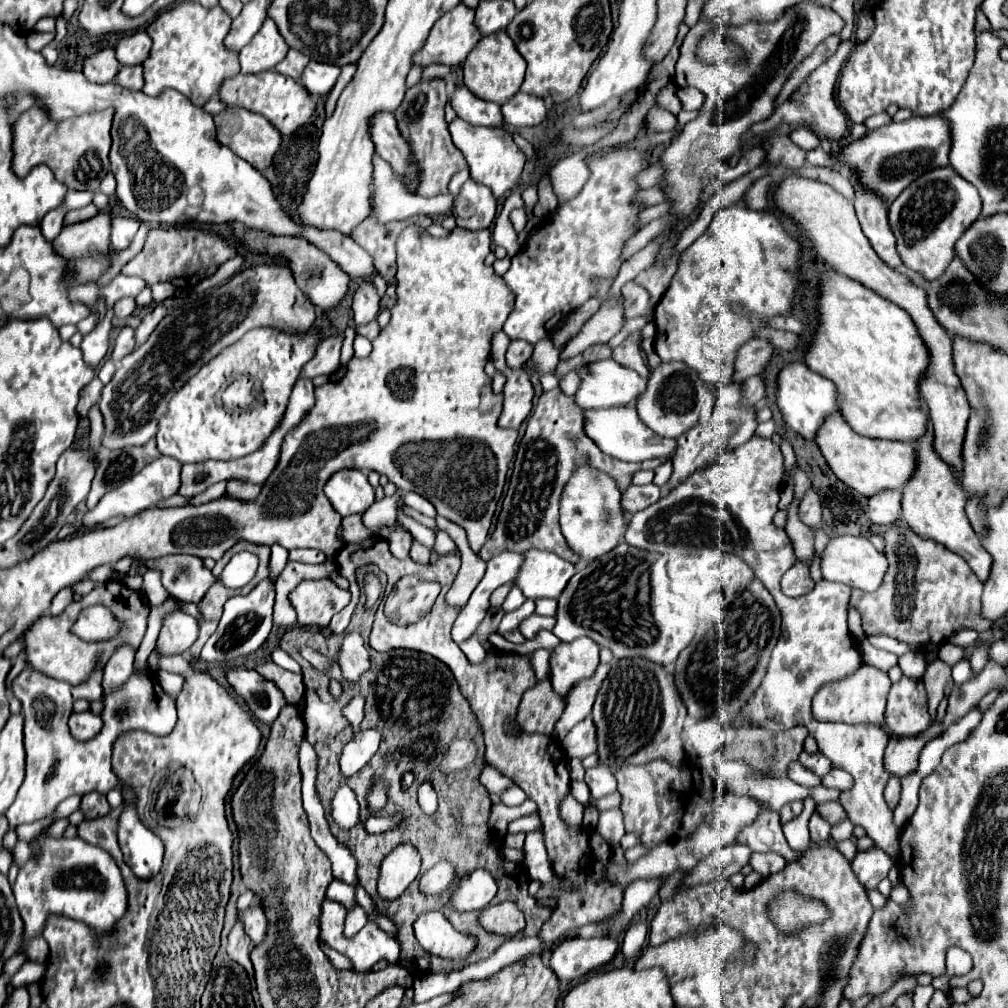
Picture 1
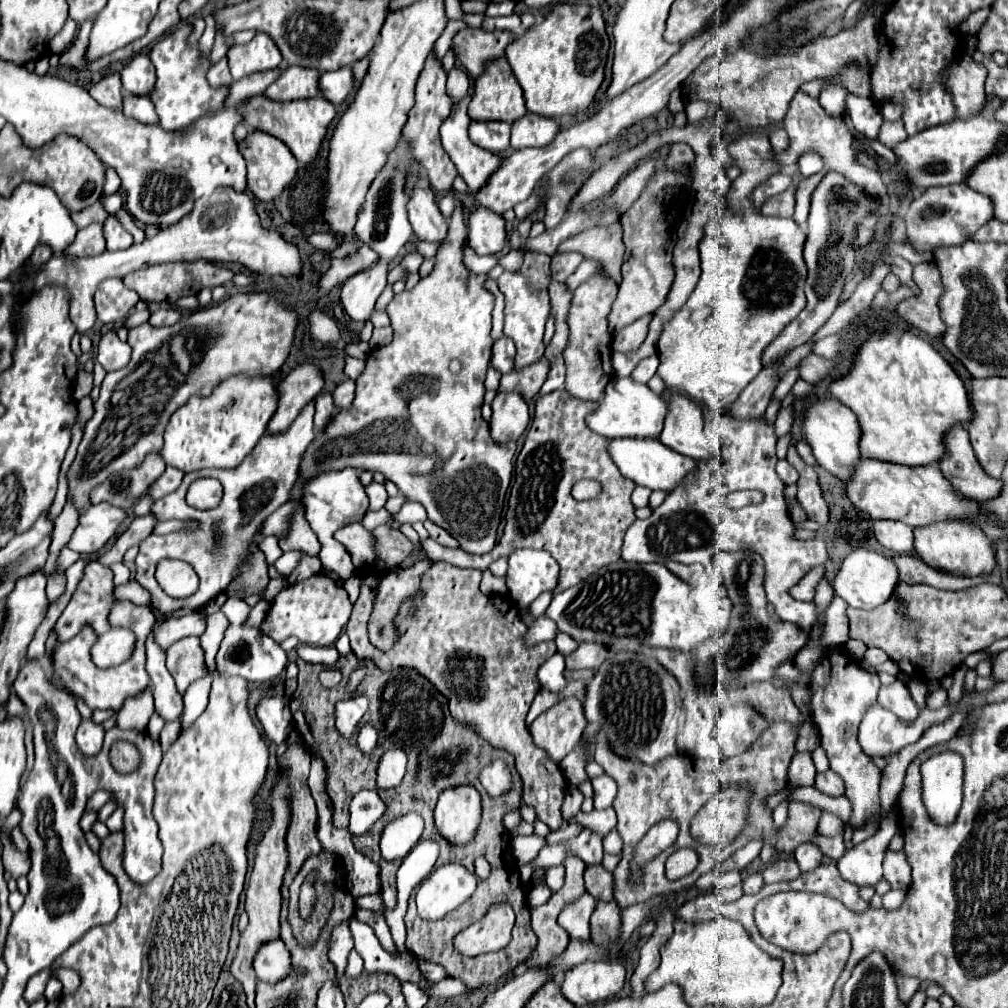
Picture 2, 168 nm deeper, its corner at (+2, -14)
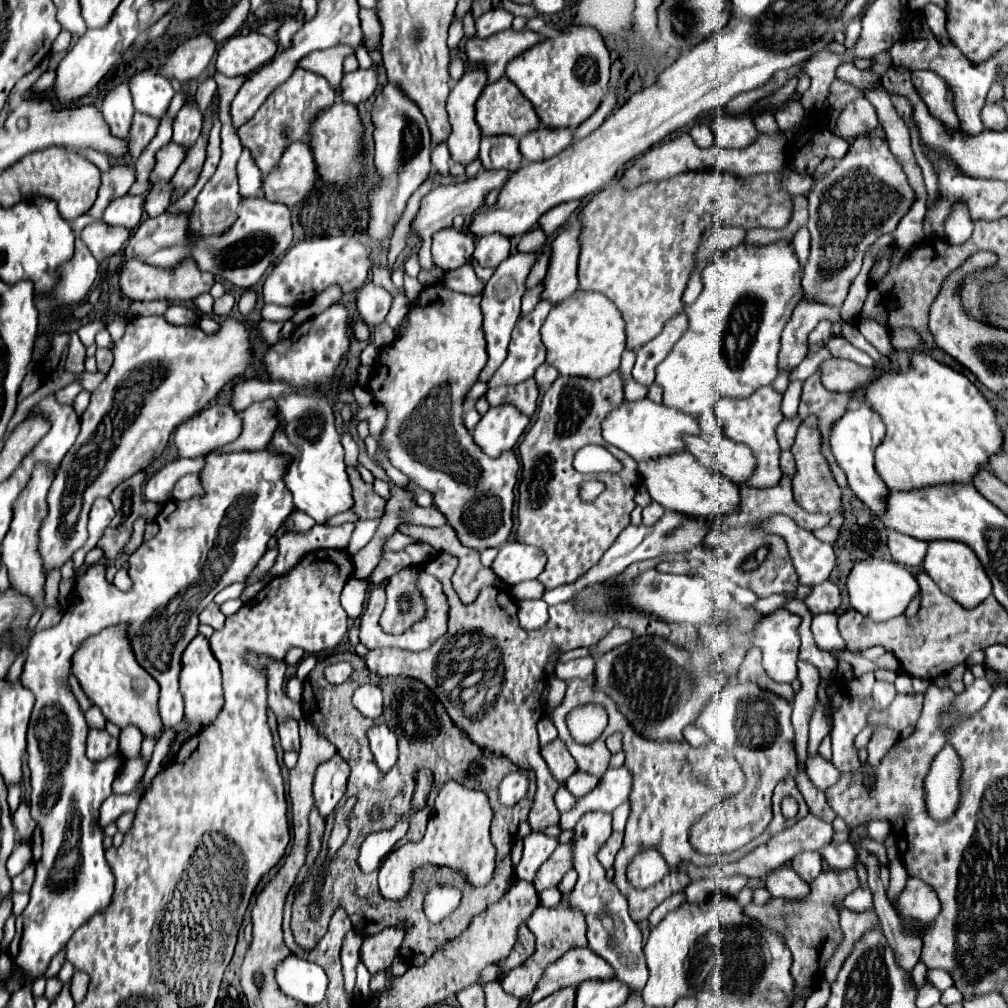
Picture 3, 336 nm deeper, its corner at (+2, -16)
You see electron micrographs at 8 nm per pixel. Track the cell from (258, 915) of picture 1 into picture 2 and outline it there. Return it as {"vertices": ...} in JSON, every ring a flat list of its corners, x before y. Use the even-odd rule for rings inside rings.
{"vertices":[[279,938,269,940,259,946,255,960,253,960,253,968,255,968,255,974,259,980,279,982,291,970,289,950,285,948,285,944]]}

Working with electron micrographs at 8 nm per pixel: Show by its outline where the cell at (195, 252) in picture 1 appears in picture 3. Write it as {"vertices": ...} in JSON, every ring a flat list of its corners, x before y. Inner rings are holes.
{"vertices":[[127,258,123,262,119,274,121,292,131,300,173,300,173,302,187,302,197,298,203,292,209,292,213,286,213,276,209,272,201,272,193,260,185,260,175,270,163,270,151,264,145,264,137,258]]}

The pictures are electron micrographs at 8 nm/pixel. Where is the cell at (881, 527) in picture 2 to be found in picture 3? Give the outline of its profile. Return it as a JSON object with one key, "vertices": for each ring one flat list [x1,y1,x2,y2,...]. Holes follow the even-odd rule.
{"vertices":[[891,530,889,532,889,552,893,556,893,560,897,564,903,564,903,566,909,566,909,568,915,568,923,562,925,554,927,554,927,544,921,542,921,540,913,540,911,536,905,536,901,532,895,532]]}

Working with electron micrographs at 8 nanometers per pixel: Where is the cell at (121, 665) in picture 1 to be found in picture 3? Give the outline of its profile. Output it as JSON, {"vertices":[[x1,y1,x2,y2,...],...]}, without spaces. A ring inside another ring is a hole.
{"vertices":[[91,706,91,710,85,712,89,728,105,728,105,716,97,706]]}

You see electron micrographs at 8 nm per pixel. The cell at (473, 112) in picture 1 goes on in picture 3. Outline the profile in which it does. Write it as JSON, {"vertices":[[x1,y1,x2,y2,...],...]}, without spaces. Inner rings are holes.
{"vertices":[[489,136,481,140,479,158,485,170,509,170,521,168,523,156,519,152,519,140,513,136]]}

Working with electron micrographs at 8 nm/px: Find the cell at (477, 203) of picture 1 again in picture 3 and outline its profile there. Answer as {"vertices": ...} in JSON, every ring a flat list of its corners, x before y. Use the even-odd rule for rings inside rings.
{"vertices":[[489,234,483,236,475,246,475,260,483,268,497,268,509,256,509,238]]}

